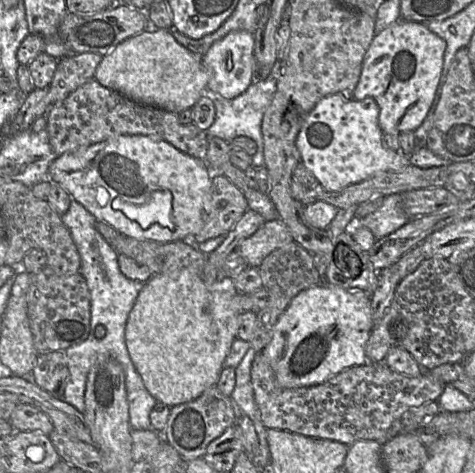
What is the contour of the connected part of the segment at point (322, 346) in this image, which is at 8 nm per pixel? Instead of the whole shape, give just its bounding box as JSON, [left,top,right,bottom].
[261,281,373,388]

